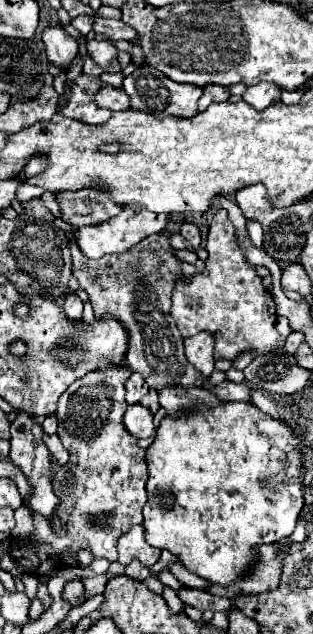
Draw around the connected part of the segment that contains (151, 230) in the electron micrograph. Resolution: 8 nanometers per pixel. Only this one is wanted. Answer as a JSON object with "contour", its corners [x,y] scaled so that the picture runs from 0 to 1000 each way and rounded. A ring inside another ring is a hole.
{"contour":[[[396,325],[377,341],[358,341],[351,347],[339,347],[326,353],[249,360],[236,366],[236,379],[243,379],[256,397],[275,407],[326,407],[339,401],[390,401],[390,397],[415,394],[454,375],[518,366],[537,356],[537,350],[543,350],[537,338],[498,338],[498,334],[473,334],[473,331],[435,328],[435,325]]]}

